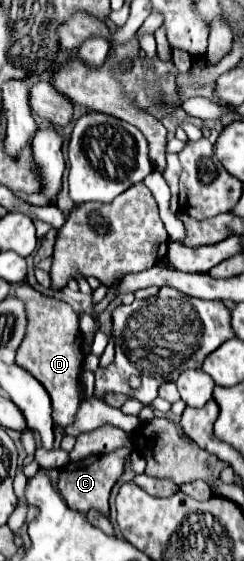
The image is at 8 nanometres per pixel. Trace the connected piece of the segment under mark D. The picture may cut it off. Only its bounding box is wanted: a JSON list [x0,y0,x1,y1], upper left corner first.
[16,283,86,427]

